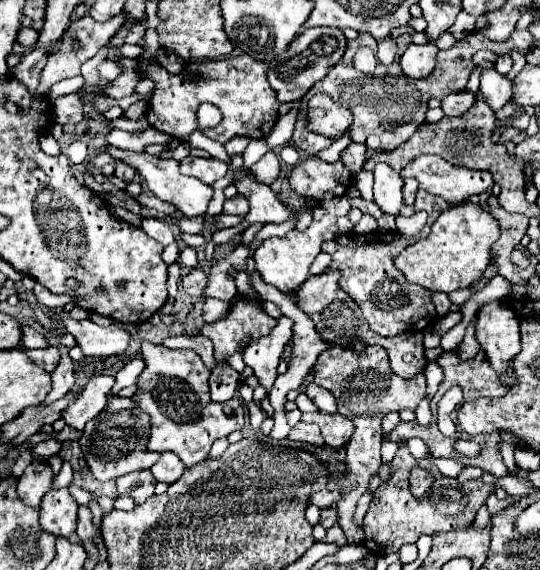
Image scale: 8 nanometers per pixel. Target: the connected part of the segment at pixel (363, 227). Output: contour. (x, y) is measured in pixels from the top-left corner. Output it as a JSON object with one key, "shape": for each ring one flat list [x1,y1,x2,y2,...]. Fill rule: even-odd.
{"shape":[[364,215,364,217,358,221,358,225,354,227,354,233,372,233,372,231,376,231,376,229,378,229,376,219,370,217,370,215]]}

